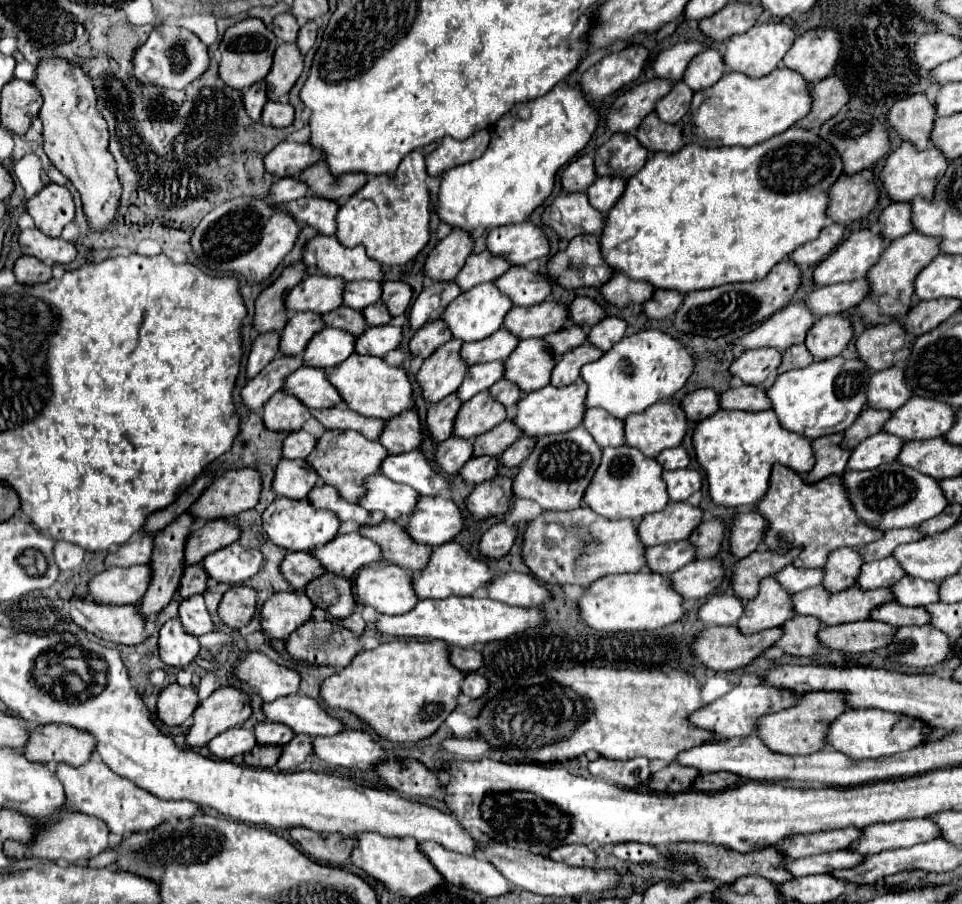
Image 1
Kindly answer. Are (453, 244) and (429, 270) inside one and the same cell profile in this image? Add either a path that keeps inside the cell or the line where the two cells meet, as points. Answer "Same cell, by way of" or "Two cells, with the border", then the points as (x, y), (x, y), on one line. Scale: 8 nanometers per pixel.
Same cell, by way of (444, 256)

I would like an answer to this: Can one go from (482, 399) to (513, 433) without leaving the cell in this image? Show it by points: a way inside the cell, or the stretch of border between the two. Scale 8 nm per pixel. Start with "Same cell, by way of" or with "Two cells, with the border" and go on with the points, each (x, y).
Two cells, with the border (472, 441), (477, 436), (502, 424), (510, 417)

